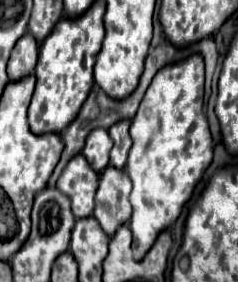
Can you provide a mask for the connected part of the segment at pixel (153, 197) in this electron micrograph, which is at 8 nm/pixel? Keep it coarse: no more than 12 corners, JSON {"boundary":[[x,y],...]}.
{"boundary":[[203,57],[163,67],[131,119],[133,255],[213,159]]}

